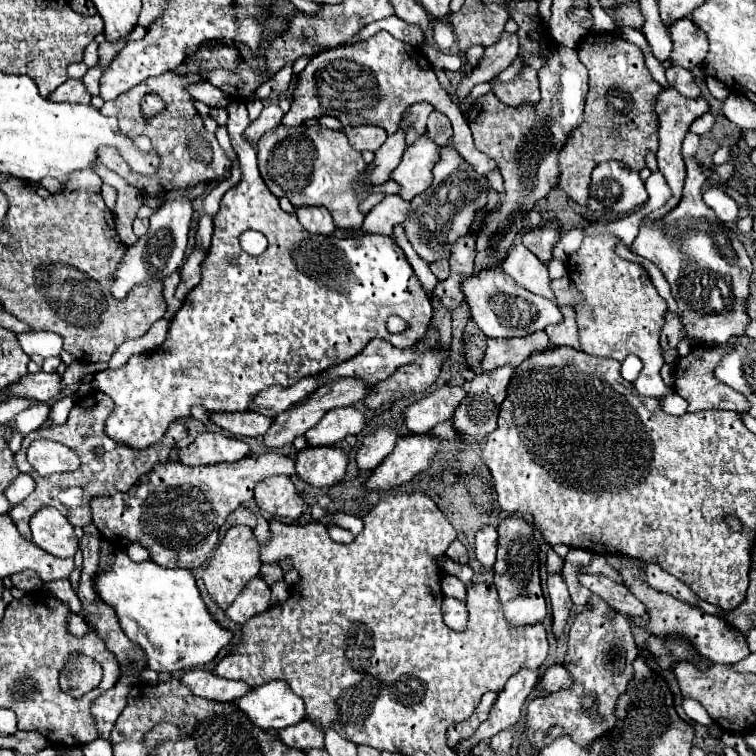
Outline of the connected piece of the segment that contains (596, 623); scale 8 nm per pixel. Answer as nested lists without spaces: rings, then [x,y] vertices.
[[[592,594],[568,632],[564,668],[570,672],[572,684],[554,694],[538,696],[528,704],[526,732],[530,730],[534,744],[538,744],[534,754],[562,734],[574,736],[578,744],[588,744],[588,740],[606,734],[614,726],[614,704],[632,678],[632,660],[636,656],[638,648],[630,632],[630,620],[606,600]]]

